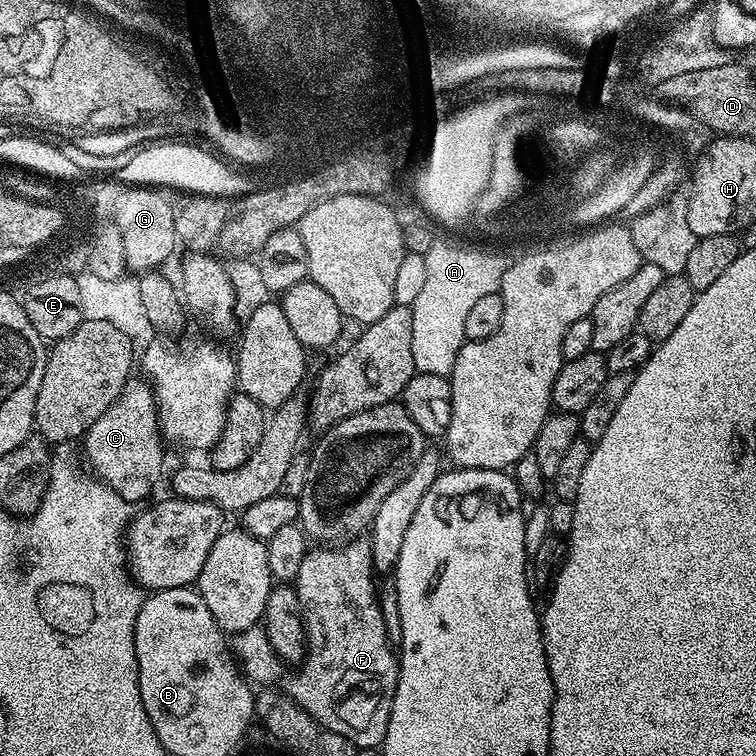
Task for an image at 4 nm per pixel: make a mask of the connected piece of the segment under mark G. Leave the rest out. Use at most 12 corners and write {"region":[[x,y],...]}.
{"region":[[155,187],[116,196],[114,227],[133,273],[176,248],[174,204]]}

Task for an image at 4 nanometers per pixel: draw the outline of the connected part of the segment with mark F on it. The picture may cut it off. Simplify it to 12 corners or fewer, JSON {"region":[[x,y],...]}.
{"region":[[316,546],[294,587],[306,655],[287,695],[379,749],[398,656],[372,550]]}

